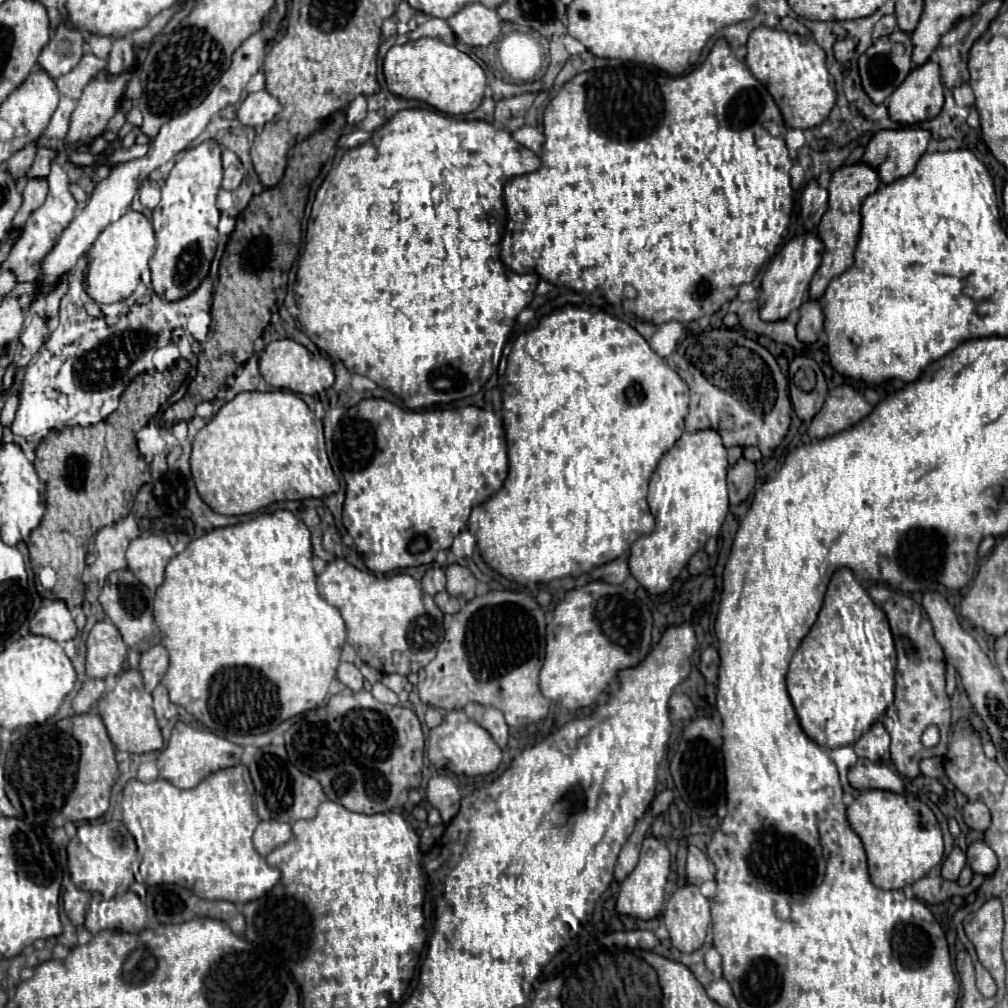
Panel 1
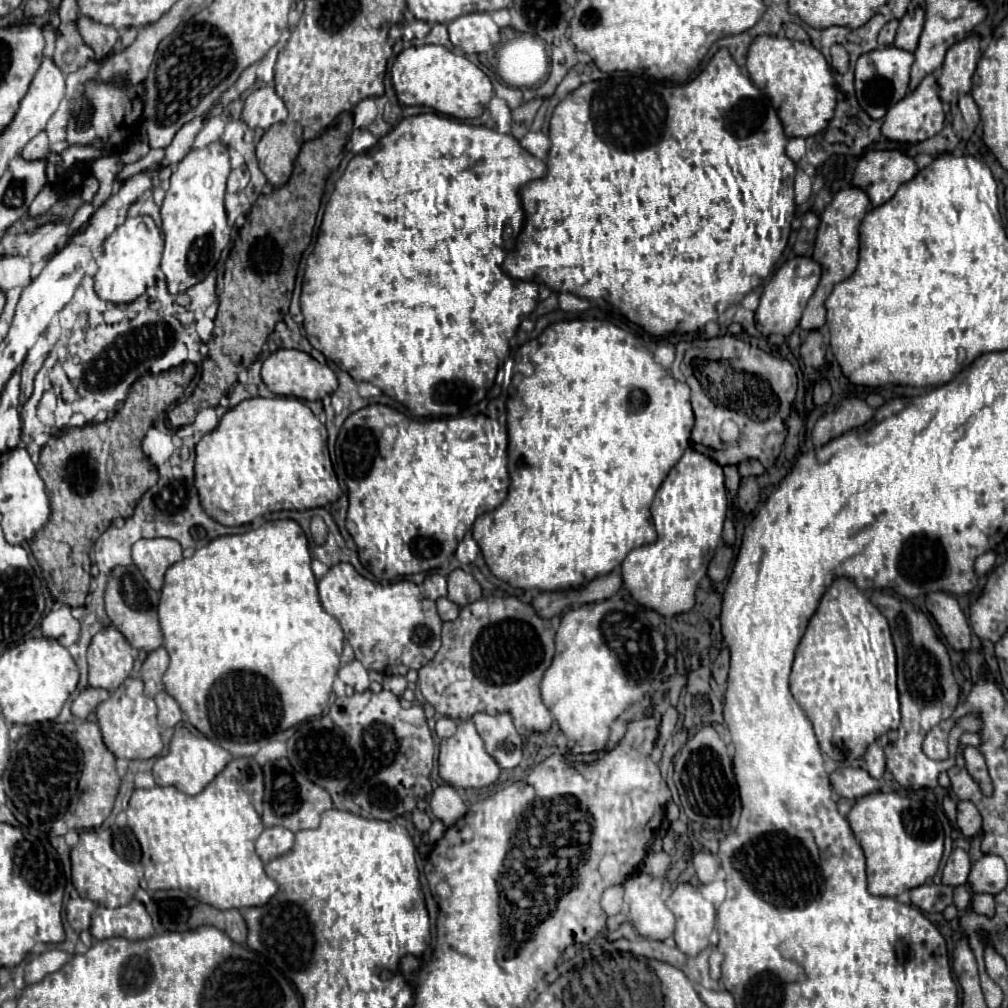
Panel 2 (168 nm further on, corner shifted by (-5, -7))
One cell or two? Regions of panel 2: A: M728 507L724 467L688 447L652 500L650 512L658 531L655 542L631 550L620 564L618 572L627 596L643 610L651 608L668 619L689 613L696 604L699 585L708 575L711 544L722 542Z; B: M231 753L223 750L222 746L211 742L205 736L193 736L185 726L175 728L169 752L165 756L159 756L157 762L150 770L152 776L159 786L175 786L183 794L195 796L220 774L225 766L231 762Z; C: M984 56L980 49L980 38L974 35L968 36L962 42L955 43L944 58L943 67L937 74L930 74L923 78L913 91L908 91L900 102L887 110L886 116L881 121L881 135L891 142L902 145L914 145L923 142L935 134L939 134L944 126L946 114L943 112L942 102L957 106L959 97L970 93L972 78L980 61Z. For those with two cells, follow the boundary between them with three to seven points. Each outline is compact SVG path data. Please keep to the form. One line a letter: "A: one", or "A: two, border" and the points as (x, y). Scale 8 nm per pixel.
A: one
B: one
C: two, border (937, 74), (935, 78), (938, 86), (938, 96), (942, 101)

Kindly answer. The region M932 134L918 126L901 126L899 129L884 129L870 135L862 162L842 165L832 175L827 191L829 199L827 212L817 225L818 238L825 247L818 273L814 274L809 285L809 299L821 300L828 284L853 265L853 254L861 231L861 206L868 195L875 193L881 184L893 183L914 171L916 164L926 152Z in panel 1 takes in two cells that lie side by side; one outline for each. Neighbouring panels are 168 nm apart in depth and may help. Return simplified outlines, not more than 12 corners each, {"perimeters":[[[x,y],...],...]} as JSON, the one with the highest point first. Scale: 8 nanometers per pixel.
{"perimeters":[[[918,126],[870,135],[862,161],[881,184],[914,171],[931,138]],[[844,164],[827,189],[817,225],[825,247],[809,299],[853,265],[862,202],[875,193],[878,171]]]}

